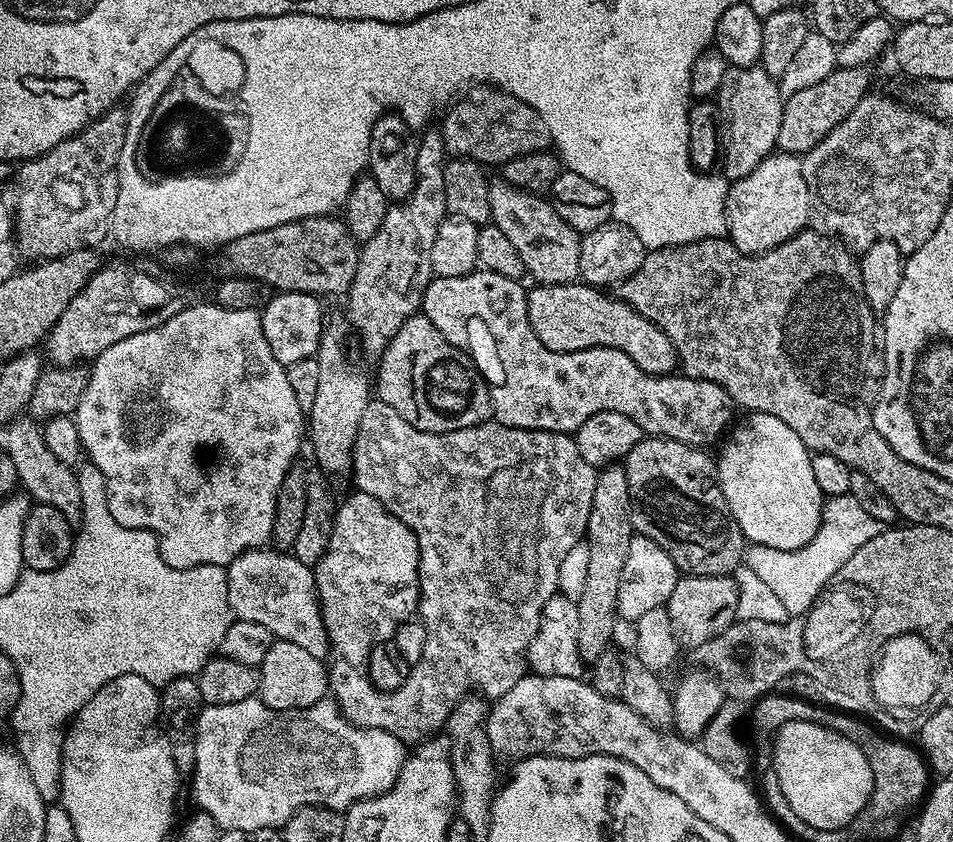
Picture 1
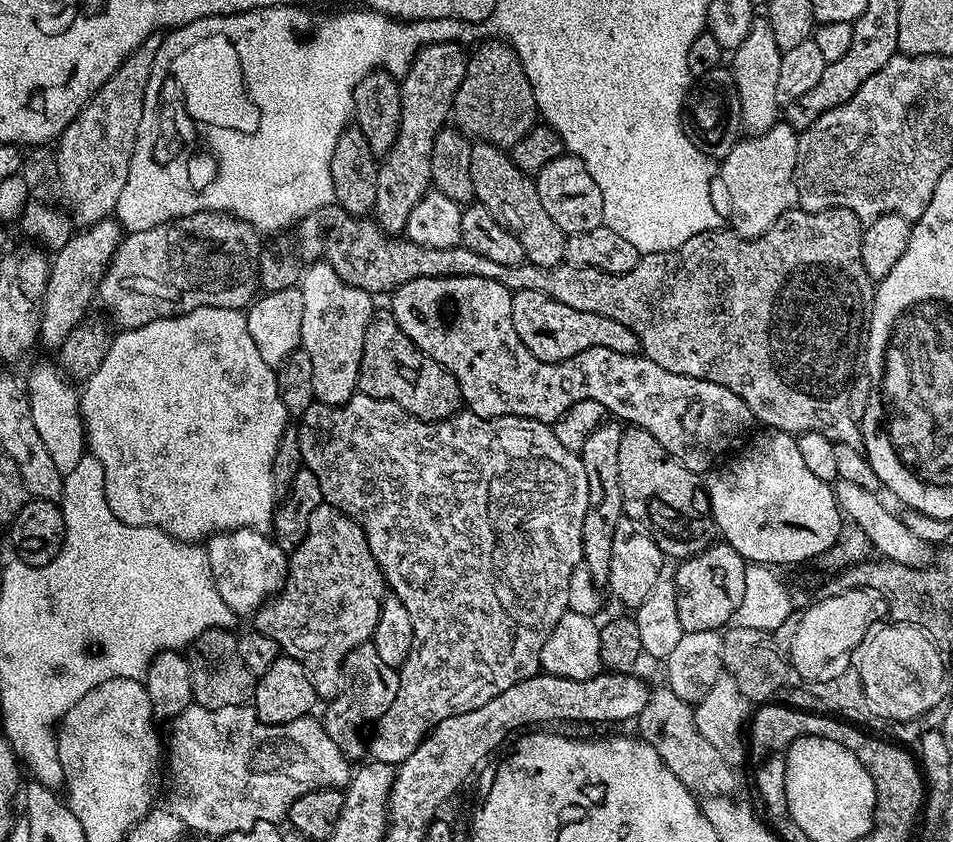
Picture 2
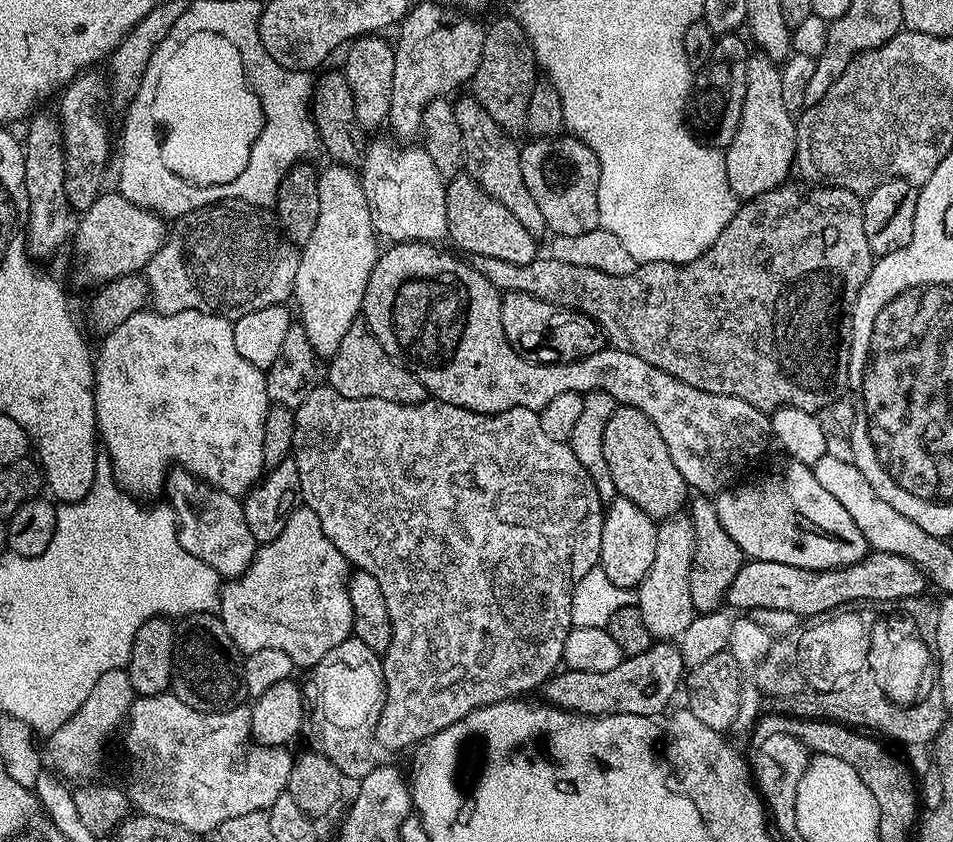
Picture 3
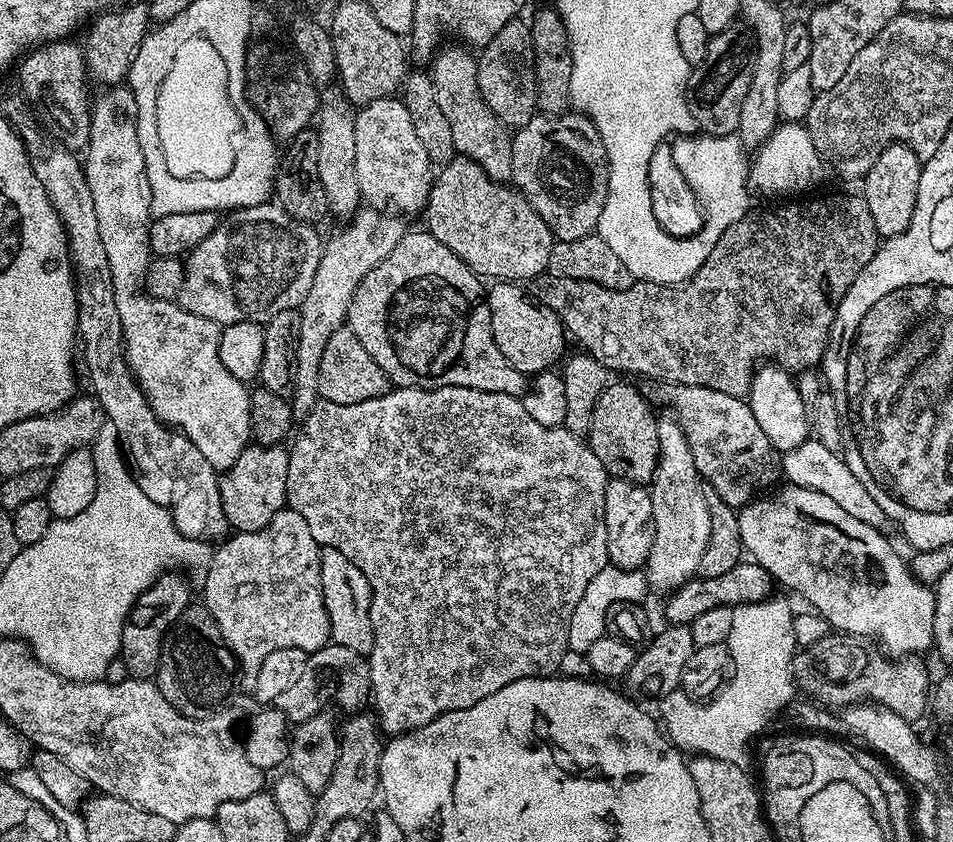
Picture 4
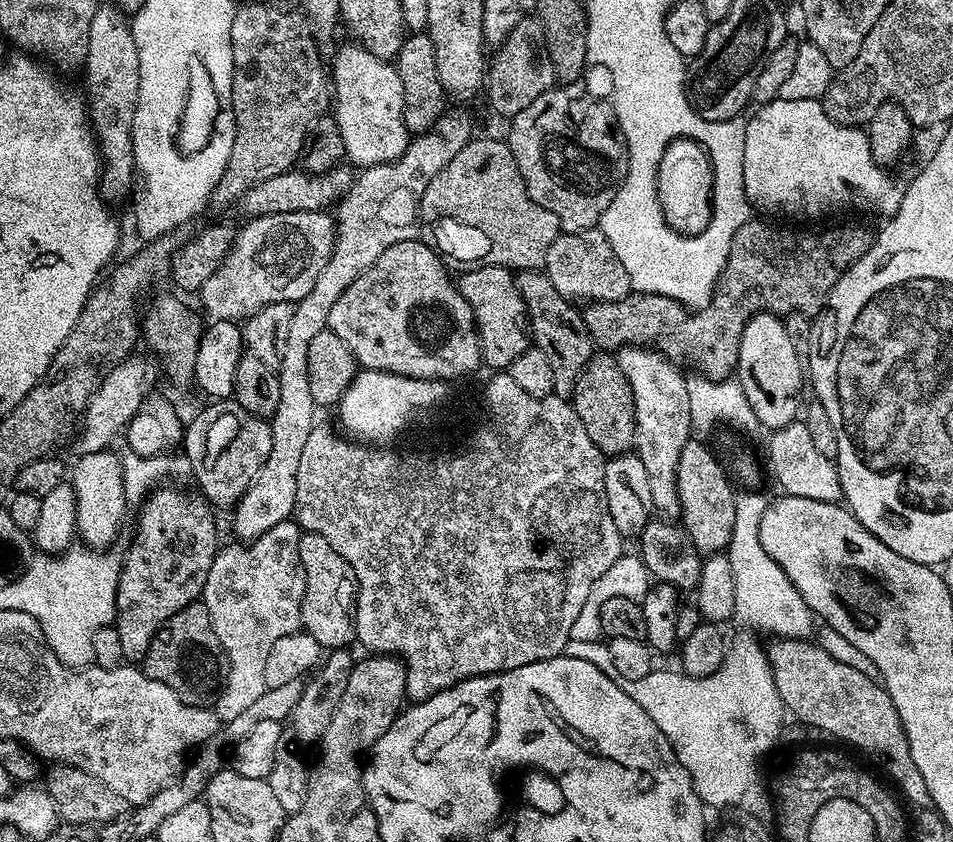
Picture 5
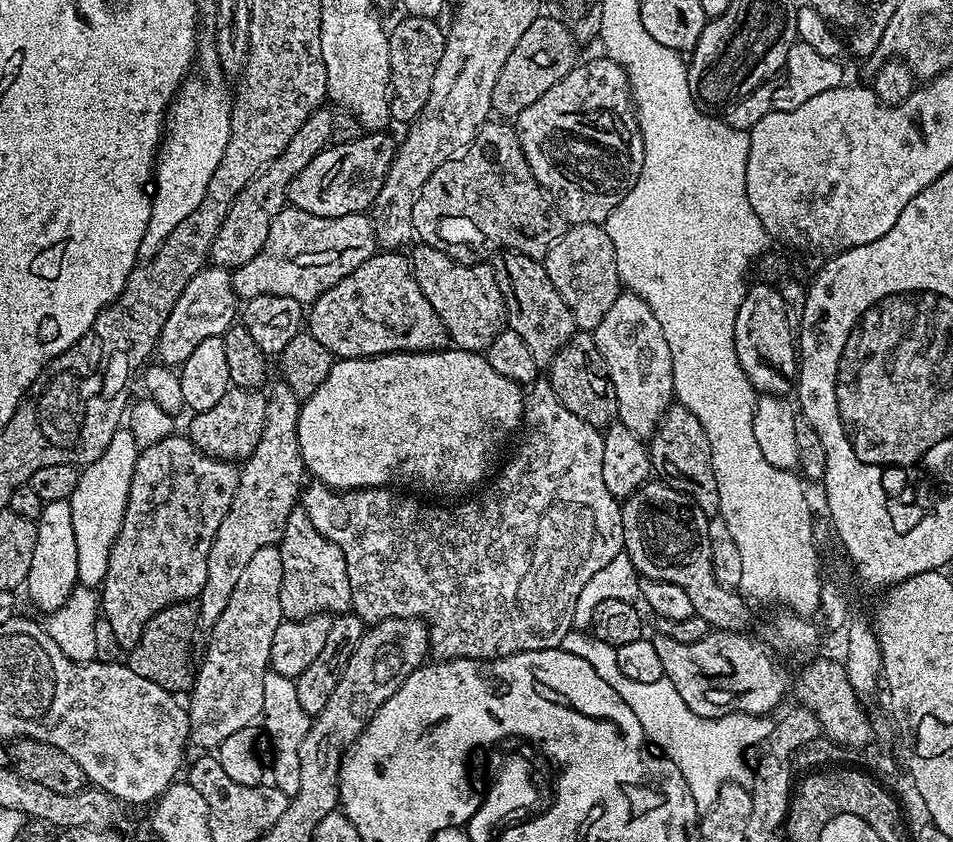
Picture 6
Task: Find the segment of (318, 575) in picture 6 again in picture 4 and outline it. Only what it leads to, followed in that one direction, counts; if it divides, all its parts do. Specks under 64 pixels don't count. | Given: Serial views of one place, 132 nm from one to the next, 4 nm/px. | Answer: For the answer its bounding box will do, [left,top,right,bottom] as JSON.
[320,547,374,654]

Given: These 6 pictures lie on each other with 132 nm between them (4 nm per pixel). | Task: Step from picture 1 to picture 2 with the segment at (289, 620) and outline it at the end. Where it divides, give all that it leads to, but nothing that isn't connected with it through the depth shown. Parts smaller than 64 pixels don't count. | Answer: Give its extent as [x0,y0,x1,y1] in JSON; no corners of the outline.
[206,528,289,617]

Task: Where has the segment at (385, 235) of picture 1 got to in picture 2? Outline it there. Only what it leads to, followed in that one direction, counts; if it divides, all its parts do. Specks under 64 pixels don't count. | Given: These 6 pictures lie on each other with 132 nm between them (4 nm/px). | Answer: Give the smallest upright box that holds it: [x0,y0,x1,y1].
[374,43,468,233]

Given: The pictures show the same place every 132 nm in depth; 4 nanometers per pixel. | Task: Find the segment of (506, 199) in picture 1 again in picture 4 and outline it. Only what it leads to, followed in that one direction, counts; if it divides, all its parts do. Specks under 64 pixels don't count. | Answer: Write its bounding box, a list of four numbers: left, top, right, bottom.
[430,42,513,182]

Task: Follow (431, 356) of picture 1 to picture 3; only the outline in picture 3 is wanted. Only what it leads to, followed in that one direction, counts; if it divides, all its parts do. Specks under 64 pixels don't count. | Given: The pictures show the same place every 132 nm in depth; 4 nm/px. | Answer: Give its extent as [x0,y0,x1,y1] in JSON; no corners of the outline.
[327,318,426,404]

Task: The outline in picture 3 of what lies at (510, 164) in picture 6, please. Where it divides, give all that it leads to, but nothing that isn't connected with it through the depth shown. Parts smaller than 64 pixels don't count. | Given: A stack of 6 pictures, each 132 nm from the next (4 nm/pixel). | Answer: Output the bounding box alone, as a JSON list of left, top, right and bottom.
[446,174,537,264]

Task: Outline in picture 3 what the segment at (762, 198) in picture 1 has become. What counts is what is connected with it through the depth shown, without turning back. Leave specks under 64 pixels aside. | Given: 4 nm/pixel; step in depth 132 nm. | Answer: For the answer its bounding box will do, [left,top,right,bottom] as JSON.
[723,54,796,201]

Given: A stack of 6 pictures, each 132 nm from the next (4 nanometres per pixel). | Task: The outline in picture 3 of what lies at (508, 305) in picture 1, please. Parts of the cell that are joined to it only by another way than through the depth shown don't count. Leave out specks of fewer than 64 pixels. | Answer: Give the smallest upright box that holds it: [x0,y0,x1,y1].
[362,242,770,498]

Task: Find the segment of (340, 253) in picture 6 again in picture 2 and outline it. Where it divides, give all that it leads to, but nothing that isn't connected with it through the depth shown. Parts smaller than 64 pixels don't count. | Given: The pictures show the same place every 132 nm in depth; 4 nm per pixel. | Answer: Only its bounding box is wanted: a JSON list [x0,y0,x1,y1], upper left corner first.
[98,212,261,330]

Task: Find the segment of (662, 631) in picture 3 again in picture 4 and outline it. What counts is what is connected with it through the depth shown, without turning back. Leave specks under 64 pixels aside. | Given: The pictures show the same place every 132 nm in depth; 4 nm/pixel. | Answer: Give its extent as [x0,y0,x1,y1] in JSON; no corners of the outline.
[646,415,710,594]

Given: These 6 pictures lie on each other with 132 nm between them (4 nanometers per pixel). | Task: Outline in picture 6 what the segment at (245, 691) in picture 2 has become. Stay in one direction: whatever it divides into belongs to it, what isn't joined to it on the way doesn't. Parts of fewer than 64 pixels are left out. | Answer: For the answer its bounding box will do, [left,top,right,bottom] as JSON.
[126,600,200,694]

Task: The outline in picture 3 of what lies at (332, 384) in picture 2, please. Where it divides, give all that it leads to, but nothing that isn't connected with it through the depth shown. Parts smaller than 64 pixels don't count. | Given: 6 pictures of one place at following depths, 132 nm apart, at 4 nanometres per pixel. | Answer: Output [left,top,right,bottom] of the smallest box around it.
[294,162,378,358]

